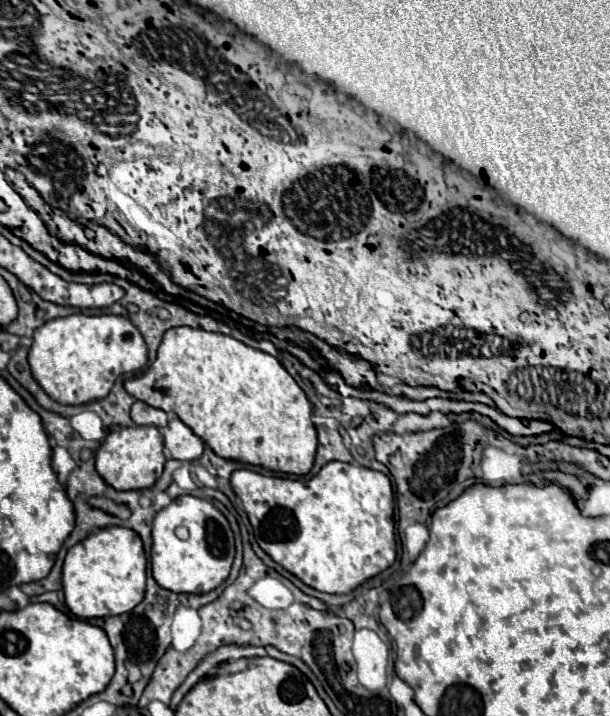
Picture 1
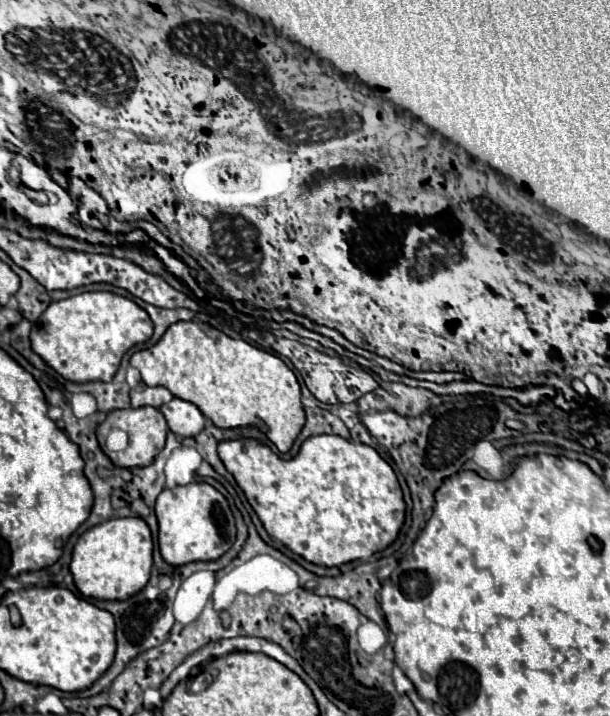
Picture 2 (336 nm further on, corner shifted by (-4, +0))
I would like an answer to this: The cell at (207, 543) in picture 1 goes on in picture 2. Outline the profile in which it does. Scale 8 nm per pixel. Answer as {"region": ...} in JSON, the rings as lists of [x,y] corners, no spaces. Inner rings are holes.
{"region":[[[189,483],[177,489],[165,489],[155,501],[155,515],[159,523],[159,551],[165,563],[181,567],[195,561],[215,561],[235,543],[235,519],[231,515],[227,499],[209,483]]]}

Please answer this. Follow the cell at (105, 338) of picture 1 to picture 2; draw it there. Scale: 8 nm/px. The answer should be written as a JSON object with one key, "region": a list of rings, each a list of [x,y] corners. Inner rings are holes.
{"region":[[[95,291],[81,293],[49,305],[31,329],[33,351],[63,379],[73,383],[111,381],[117,373],[121,357],[135,345],[149,341],[153,323],[149,315],[131,299]]]}

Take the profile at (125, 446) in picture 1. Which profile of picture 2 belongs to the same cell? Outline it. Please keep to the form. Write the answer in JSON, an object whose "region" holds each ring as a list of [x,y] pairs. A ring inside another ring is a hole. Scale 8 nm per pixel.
{"region":[[[141,407],[141,409],[117,409],[117,411],[111,411],[107,413],[107,419],[97,427],[97,439],[99,439],[99,445],[103,449],[103,453],[113,461],[113,465],[117,467],[125,467],[125,469],[131,469],[131,467],[147,467],[153,463],[155,455],[163,449],[165,445],[165,435],[167,435],[167,423],[165,423],[165,417],[161,415],[159,409],[153,409],[153,407]],[[111,429],[121,429],[129,435],[129,447],[125,451],[119,451],[119,453],[113,453],[105,447],[105,439],[109,435]]]}

